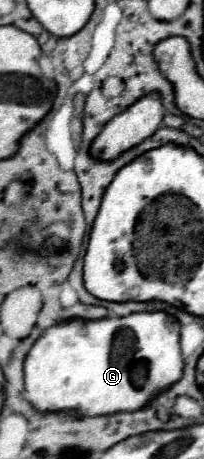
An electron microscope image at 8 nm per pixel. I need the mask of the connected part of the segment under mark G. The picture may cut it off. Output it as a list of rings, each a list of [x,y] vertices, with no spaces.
[[[161,310],[135,312],[123,318],[59,322],[37,338],[25,358],[23,398],[41,412],[73,410],[79,416],[139,410],[151,394],[181,378],[179,330],[179,320]]]

